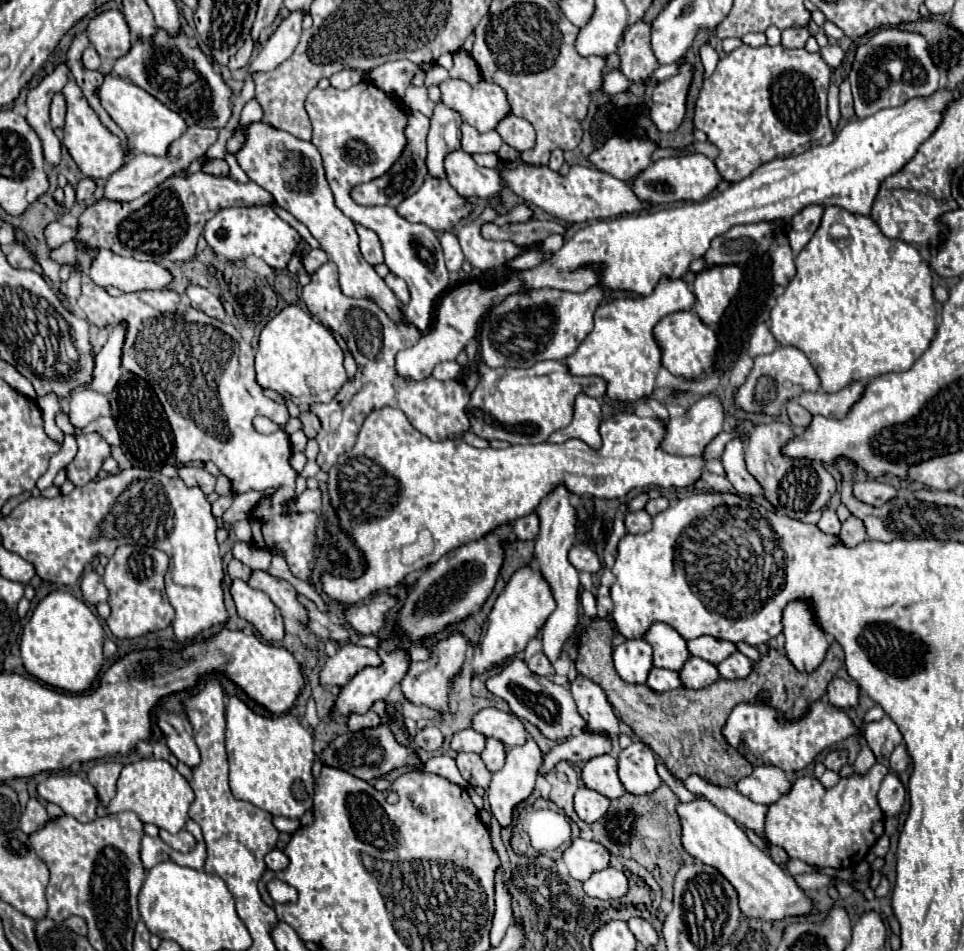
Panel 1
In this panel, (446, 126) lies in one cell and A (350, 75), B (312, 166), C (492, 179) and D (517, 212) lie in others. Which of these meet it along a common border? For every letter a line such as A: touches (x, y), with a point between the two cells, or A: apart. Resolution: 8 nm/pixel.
A: apart
B: apart
C: touches (444, 157)
D: apart

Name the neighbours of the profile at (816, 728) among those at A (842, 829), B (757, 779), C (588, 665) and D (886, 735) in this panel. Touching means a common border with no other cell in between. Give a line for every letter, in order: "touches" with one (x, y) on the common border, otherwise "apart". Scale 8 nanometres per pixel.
A: touches (867, 771)
B: touches (772, 765)
C: touches (776, 714)
D: touches (868, 745)

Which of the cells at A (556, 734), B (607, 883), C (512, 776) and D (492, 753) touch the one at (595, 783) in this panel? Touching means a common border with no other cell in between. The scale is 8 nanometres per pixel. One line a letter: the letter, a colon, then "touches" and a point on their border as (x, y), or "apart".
A: apart
B: apart
C: apart
D: apart

